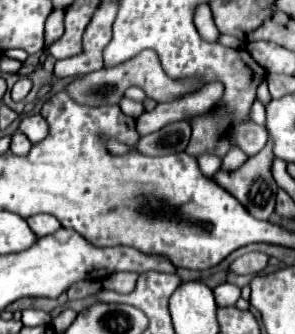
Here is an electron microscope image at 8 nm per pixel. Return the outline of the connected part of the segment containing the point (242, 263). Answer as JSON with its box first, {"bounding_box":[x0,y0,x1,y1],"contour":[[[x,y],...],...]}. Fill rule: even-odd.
{"bounding_box":[229,252,269,276],"contour":[[[251,252],[251,254],[245,254],[245,256],[237,258],[237,260],[233,260],[231,266],[229,266],[229,272],[255,276],[255,274],[259,274],[259,272],[267,266],[267,260],[269,260],[269,258],[267,258],[265,254],[261,254],[261,252]]]}

